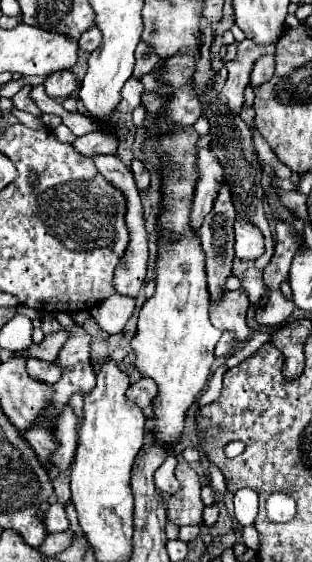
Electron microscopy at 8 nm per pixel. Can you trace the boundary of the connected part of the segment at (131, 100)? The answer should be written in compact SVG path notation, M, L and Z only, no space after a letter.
M130 78L124 88L122 88L122 100L118 104L118 110L120 112L132 112L134 108L140 106L140 94L142 94L144 86L140 84L140 80L136 78Z

